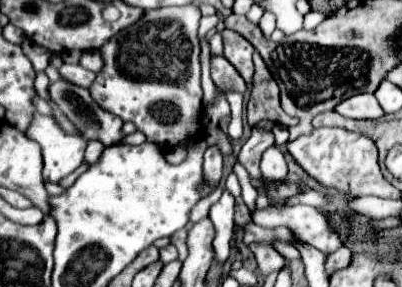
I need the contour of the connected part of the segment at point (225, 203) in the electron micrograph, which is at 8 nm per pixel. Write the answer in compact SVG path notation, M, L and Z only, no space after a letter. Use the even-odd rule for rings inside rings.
M225 189L221 199L209 209L209 217L211 217L213 227L215 227L213 247L215 247L215 255L221 259L221 263L229 255L229 241L233 237L233 205L235 205L235 199Z

